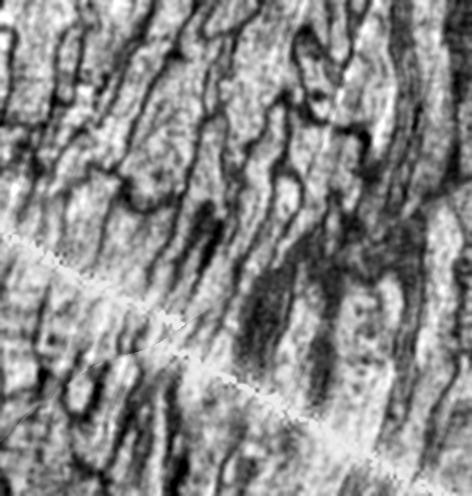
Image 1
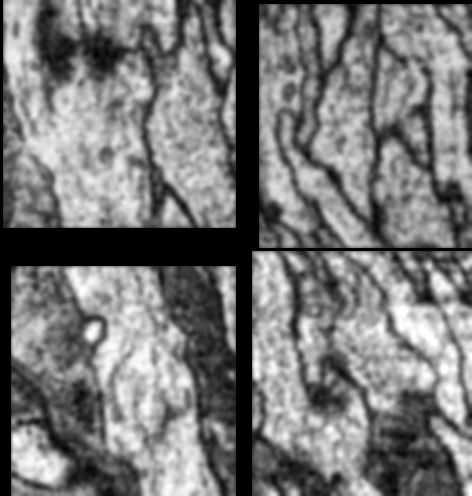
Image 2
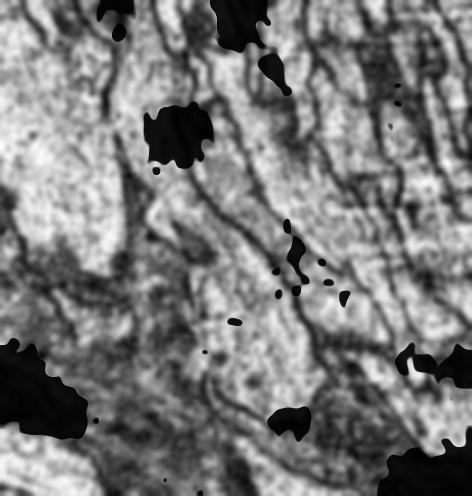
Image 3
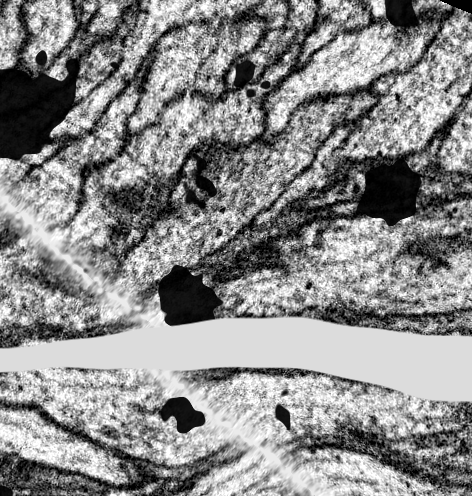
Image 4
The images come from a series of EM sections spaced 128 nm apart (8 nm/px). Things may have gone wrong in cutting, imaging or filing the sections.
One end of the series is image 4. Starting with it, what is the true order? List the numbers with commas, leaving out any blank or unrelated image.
4, 3, 2, 1

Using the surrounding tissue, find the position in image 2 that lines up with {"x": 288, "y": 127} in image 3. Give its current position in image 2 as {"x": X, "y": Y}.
{"x": 347, "y": 146}

